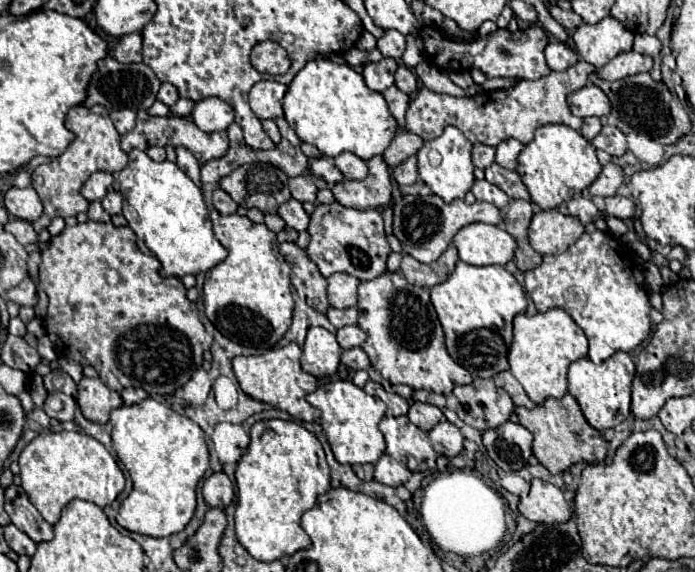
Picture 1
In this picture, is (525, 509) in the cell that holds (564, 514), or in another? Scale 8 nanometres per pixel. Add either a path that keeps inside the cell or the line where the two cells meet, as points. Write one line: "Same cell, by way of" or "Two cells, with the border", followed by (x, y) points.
Same cell, by way of (541, 514)

